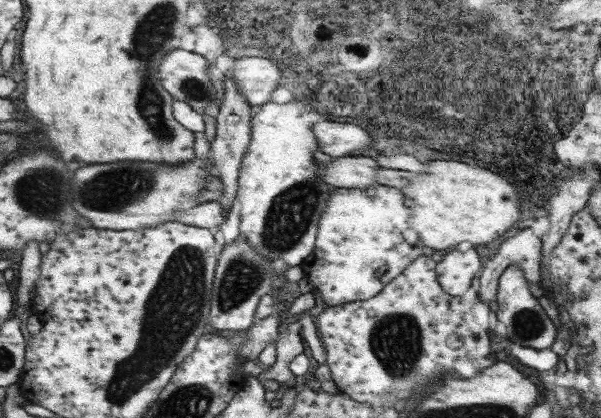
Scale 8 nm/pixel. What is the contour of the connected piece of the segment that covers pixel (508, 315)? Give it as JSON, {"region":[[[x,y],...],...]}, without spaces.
{"region":[[[517,266],[508,267],[498,280],[497,287],[498,311],[497,319],[506,325],[507,341],[519,343],[522,347],[546,349],[554,343],[556,327],[548,318],[538,298],[532,295],[528,281],[524,278],[523,270]]]}

